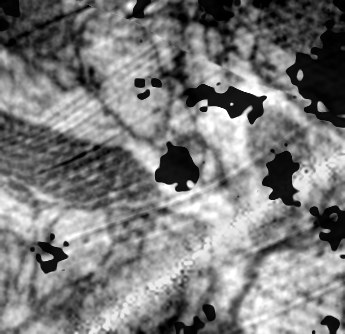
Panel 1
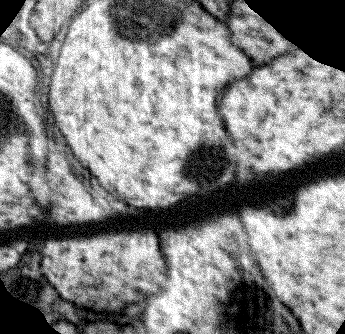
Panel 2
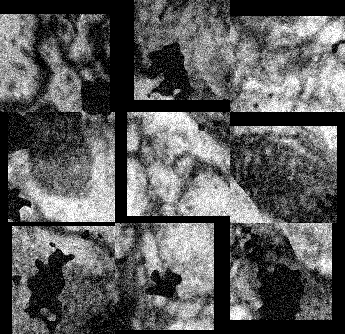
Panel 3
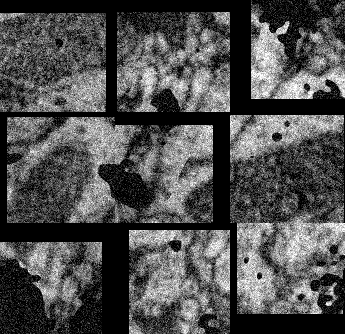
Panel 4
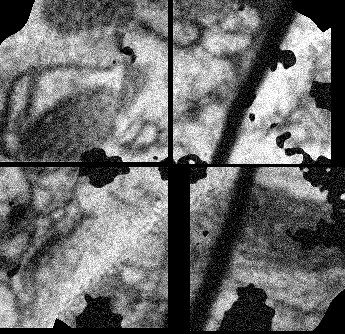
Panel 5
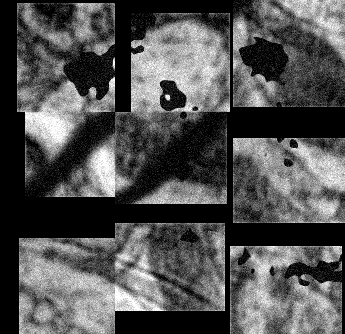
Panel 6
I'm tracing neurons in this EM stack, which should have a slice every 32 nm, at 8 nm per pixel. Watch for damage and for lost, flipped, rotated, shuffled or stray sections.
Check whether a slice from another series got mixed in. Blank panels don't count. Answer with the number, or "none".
2

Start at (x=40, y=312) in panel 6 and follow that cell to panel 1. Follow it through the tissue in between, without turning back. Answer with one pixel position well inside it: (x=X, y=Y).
(x=211, y=168)

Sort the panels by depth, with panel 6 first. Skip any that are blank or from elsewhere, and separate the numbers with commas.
6, 5, 3, 1, 4

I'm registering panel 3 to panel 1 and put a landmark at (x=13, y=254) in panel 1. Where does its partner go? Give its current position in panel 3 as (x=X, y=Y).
(x=328, y=85)

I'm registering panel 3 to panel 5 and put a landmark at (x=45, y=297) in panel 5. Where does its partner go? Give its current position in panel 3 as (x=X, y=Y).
(x=169, y=17)

